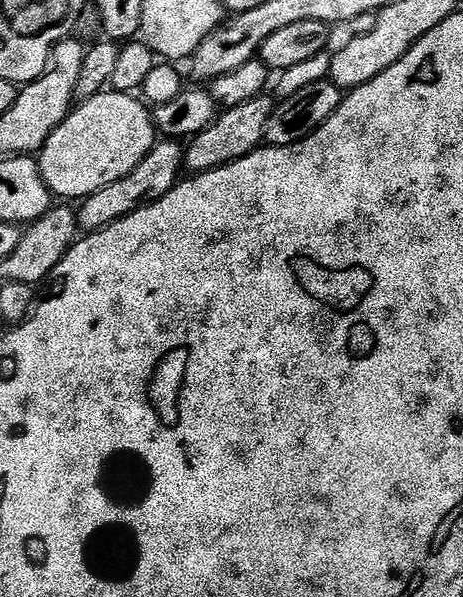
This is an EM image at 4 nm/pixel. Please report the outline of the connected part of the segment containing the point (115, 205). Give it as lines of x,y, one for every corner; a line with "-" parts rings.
175,140
156,141
155,146
145,156
145,160
141,160
141,164
137,164
137,168
129,172
129,176
93,192
78,203
77,219
80,231
104,230
109,224
129,216
134,210
161,200
161,196
168,194
179,183
184,170
184,147

